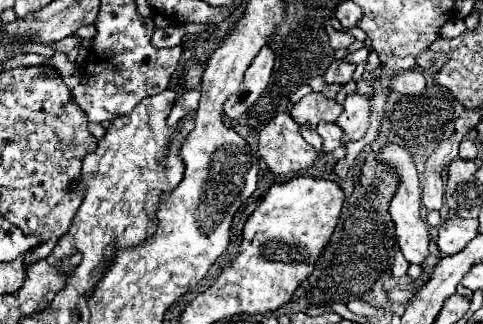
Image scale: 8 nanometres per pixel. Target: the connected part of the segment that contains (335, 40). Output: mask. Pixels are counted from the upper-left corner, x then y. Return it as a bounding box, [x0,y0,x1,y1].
[325,24,355,50]

